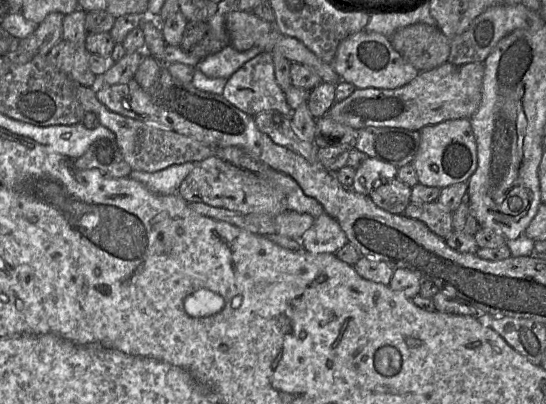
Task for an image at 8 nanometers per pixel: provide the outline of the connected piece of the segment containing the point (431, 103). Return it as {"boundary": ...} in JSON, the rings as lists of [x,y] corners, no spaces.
{"boundary":[[[447,61],[434,69],[419,72],[411,82],[396,89],[356,89],[346,99],[335,102],[326,116],[356,130],[398,127],[420,131],[427,125],[447,120],[470,119],[481,102],[483,76],[483,63],[455,65]]]}

